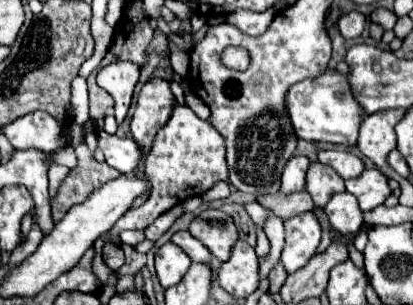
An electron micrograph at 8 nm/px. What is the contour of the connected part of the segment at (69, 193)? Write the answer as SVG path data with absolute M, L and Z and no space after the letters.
M86 143L77 145L75 153L79 159L79 165L69 171L67 179L59 187L57 197L51 201L51 215L55 223L59 223L73 205L83 203L97 187L121 175L117 169L97 163Z

